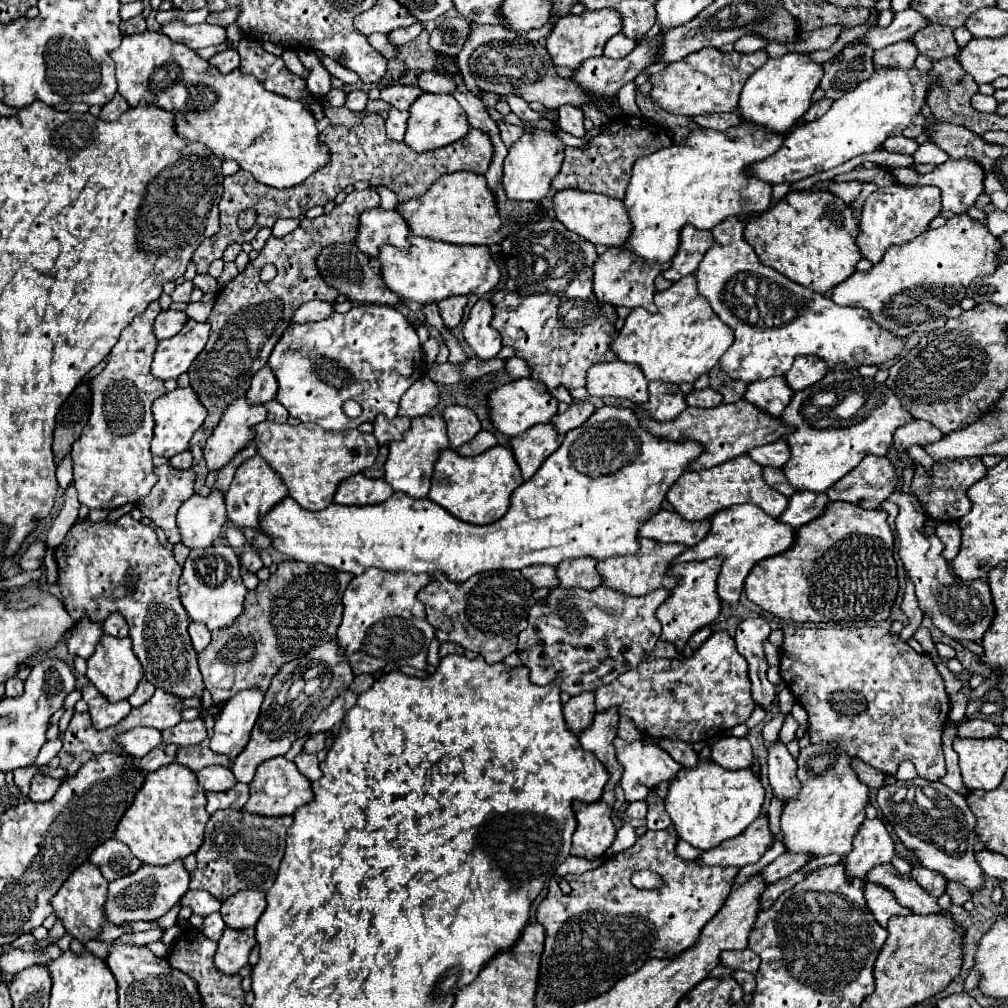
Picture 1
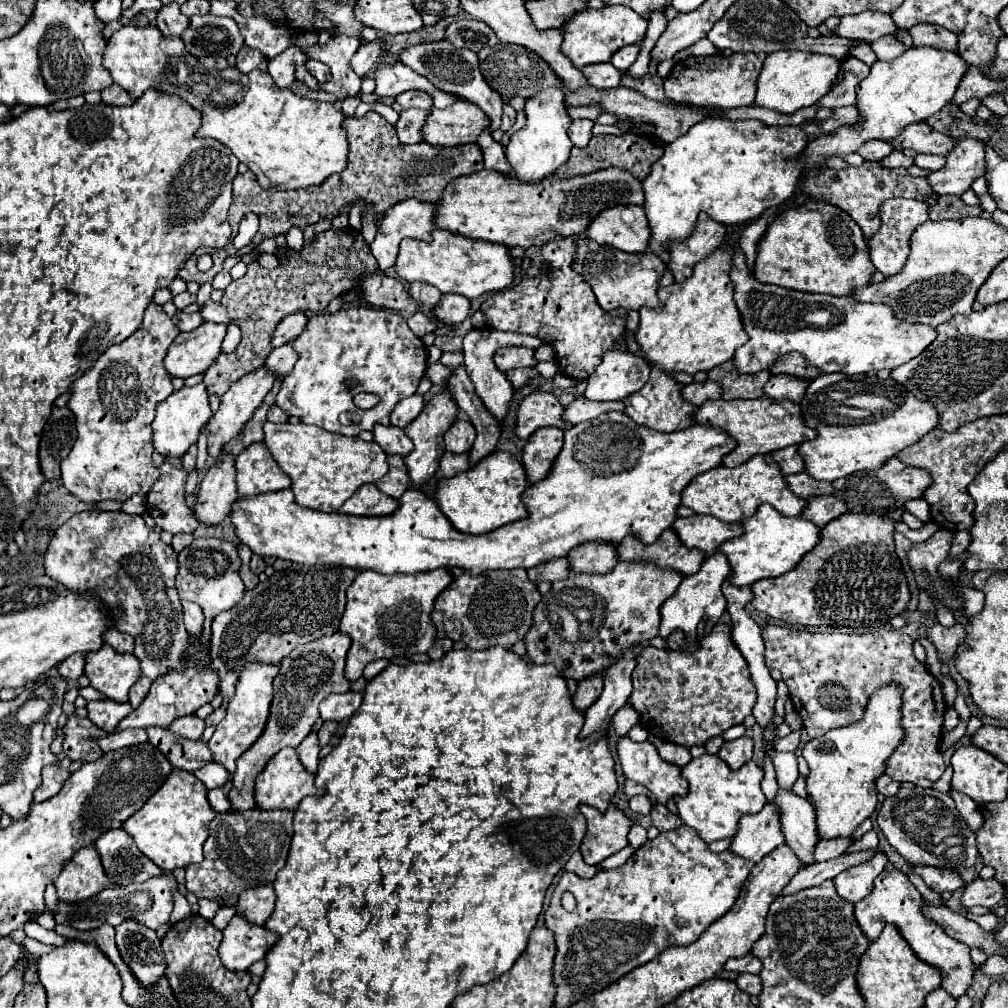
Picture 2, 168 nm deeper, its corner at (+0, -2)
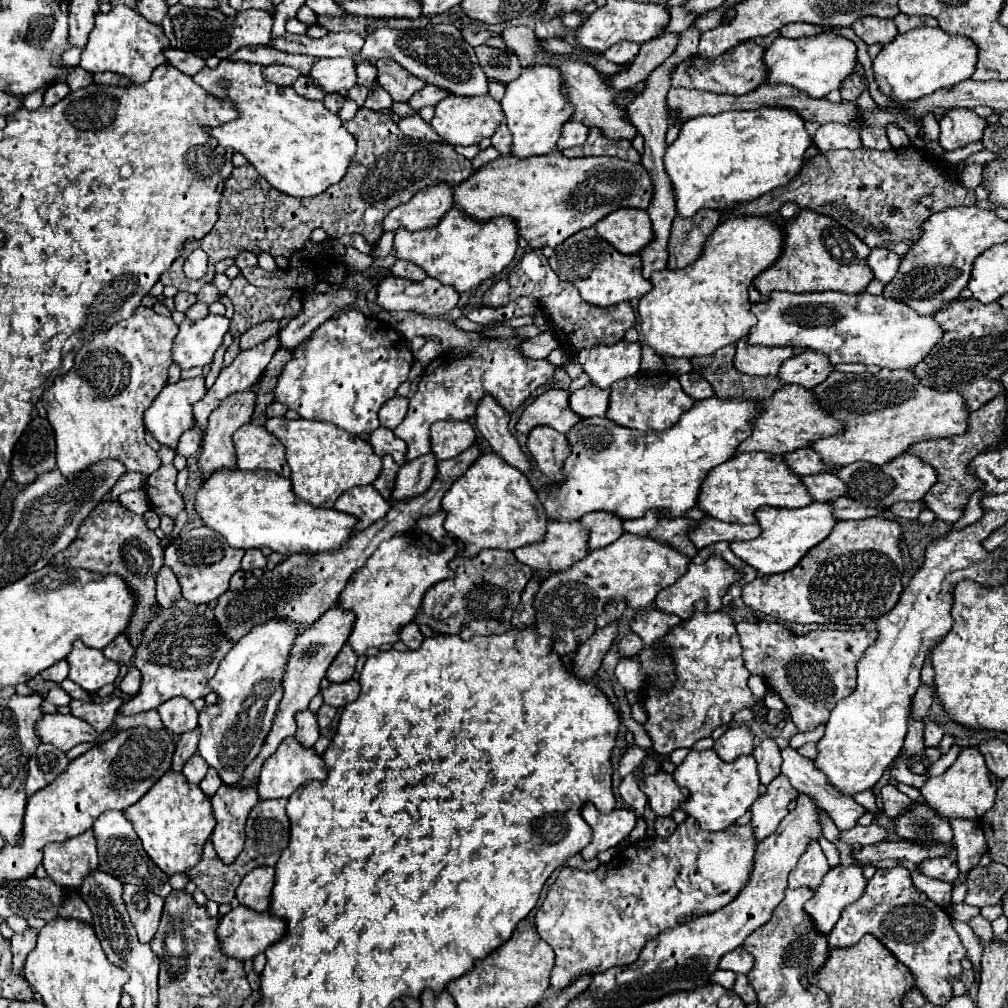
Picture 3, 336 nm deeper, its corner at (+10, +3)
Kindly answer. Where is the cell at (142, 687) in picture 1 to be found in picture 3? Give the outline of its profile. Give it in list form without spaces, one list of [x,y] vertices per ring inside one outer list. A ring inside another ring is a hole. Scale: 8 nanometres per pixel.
[[[132,666],[130,670],[128,670],[128,674],[122,678],[122,682],[120,682],[120,690],[122,690],[122,694],[124,696],[128,696],[128,698],[132,698],[132,696],[136,696],[138,694],[138,690],[140,690],[140,672]]]

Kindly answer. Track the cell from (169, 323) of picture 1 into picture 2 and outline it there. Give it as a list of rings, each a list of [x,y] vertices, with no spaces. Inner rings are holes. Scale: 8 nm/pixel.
[[[196,311],[196,313],[192,313],[192,315],[188,315],[188,313],[178,313],[178,323],[176,323],[176,327],[180,329],[180,331],[190,331],[190,329],[194,329],[196,325],[202,325],[204,323],[204,319],[202,319],[202,315],[200,315],[200,311]]]

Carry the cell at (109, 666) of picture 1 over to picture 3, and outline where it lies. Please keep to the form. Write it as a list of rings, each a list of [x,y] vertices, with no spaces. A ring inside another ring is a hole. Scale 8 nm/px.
[[[74,642],[74,648],[66,660],[70,664],[68,678],[88,692],[96,692],[106,684],[114,684],[120,676],[118,662],[110,662],[102,650],[94,650],[84,642]]]

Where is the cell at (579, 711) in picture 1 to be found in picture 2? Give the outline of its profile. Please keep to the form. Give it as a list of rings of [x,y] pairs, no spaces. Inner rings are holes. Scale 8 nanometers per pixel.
[[[590,675],[588,679],[582,679],[574,693],[574,707],[586,711],[600,697],[600,693],[602,693],[602,675]]]

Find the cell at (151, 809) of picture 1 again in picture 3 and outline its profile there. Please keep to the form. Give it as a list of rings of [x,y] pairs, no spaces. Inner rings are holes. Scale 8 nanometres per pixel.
[[[168,770],[154,784],[154,790],[150,790],[150,794],[146,794],[138,806],[130,806],[130,810],[124,810],[124,814],[132,822],[146,854],[168,876],[186,872],[200,860],[202,846],[216,826],[210,798],[200,790],[198,784],[190,784],[182,772],[172,770]]]

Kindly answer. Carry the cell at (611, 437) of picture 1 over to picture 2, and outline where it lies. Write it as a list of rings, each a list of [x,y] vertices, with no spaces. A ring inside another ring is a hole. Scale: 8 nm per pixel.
[[[612,411],[598,419],[584,421],[564,431],[564,447],[550,471],[550,475],[530,485],[522,501],[528,507],[528,517],[510,525],[504,525],[486,535],[464,535],[450,527],[444,513],[436,507],[436,501],[422,491],[408,489],[400,497],[396,513],[386,517],[354,517],[342,513],[322,513],[304,509],[294,501],[292,489],[284,489],[268,495],[254,495],[248,499],[236,499],[230,509],[230,521],[236,537],[252,553],[262,557],[278,557],[300,565],[344,565],[358,571],[374,569],[378,573],[420,573],[438,567],[460,567],[472,575],[480,575],[490,569],[516,569],[536,567],[526,563],[546,563],[550,559],[566,557],[568,551],[584,541],[614,541],[620,543],[628,533],[636,533],[644,543],[654,543],[662,531],[670,529],[678,517],[678,507],[684,487],[700,473],[706,473],[722,465],[722,457],[736,447],[736,439],[726,431],[712,425],[692,425],[674,433],[658,433],[648,427],[636,425],[624,413]]]

